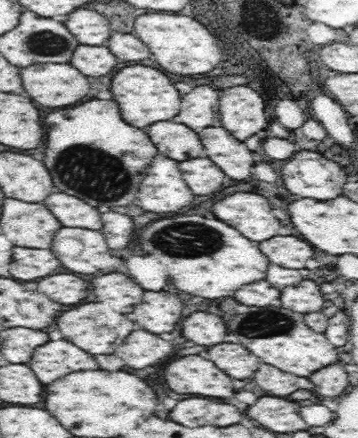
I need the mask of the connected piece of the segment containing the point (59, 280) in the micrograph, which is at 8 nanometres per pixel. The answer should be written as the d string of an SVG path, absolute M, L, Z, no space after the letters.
M54 274L38 280L38 290L60 304L78 304L88 298L88 282L74 274Z

